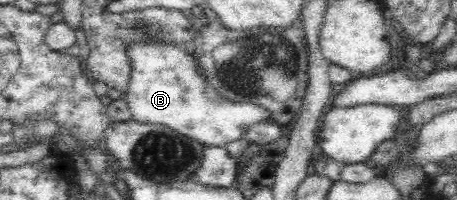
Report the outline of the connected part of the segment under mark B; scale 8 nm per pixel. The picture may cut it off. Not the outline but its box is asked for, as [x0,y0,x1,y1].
[126,44,268,146]

